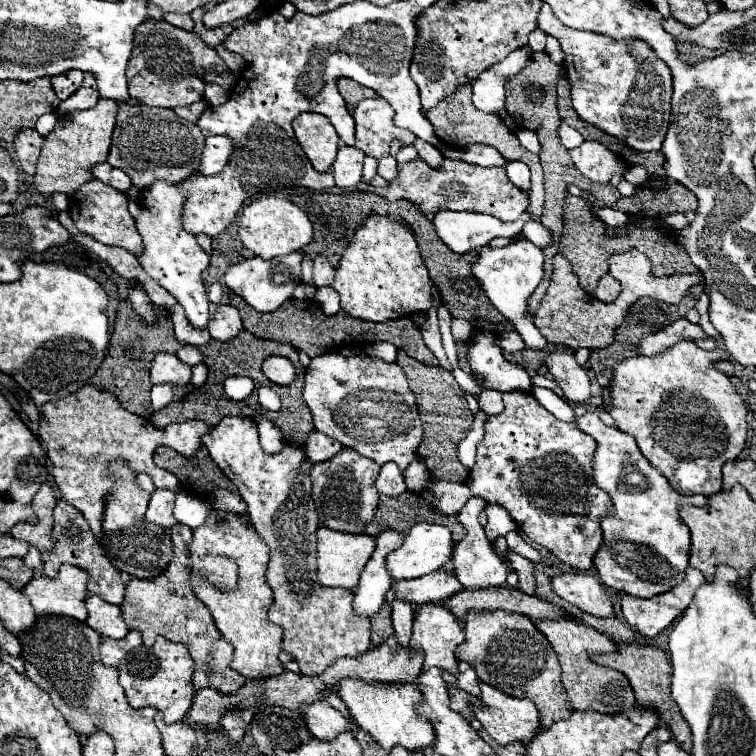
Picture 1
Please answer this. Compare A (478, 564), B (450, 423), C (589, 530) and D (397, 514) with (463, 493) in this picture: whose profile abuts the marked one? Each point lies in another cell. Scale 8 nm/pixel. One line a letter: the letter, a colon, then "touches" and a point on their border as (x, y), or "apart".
A: touches (464, 505)
B: touches (448, 480)
C: touches (469, 489)
D: touches (441, 511)

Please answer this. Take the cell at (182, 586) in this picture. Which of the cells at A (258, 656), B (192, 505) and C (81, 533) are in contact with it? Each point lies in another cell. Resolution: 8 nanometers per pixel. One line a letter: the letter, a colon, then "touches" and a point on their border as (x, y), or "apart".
A: touches (210, 612)
B: touches (185, 525)
C: touches (124, 595)

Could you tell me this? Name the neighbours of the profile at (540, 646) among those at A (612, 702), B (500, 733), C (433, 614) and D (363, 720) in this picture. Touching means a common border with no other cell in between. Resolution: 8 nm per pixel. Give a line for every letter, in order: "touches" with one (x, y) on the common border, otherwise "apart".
A: touches (559, 665)
B: touches (518, 697)
C: touches (459, 643)
D: apart

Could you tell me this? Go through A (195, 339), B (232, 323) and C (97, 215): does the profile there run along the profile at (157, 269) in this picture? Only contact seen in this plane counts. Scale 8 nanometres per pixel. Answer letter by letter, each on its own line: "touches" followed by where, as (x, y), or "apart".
A: touches (188, 320)
B: touches (209, 318)
C: touches (141, 236)

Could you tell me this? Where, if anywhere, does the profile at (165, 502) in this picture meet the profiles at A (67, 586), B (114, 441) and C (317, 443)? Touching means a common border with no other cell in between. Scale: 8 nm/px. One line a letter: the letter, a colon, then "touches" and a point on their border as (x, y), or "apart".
A: apart
B: touches (165, 489)
C: apart

